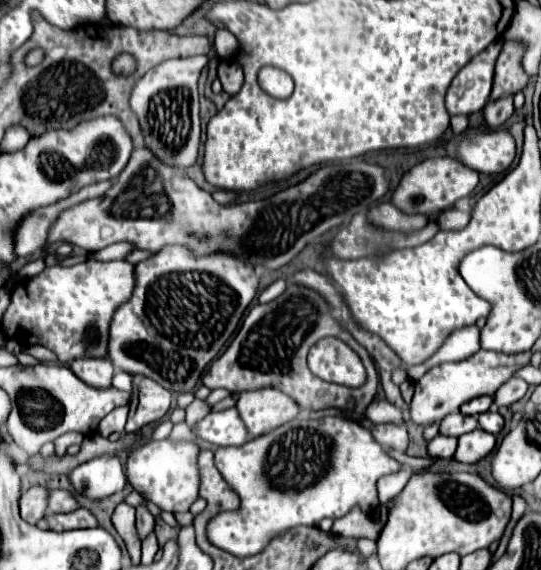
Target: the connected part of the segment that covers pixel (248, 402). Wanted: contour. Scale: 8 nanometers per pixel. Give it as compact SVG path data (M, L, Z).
M261 388L243 392L237 400L237 410L249 434L255 438L295 420L299 414L299 404L277 388Z

